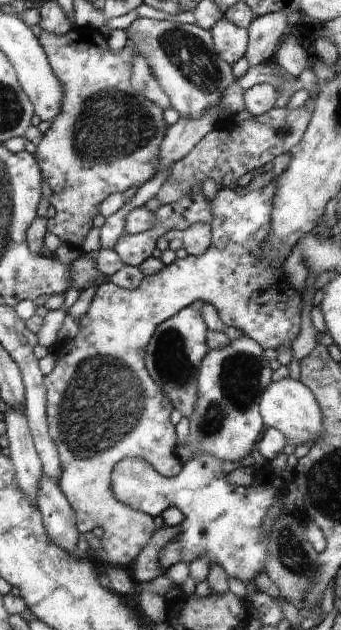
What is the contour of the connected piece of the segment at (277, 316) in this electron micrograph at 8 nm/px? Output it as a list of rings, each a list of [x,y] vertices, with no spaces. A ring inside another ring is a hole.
[[[283,153],[274,159],[271,173],[275,177],[263,189],[255,189],[243,196],[229,187],[218,189],[214,199],[209,203],[211,217],[213,217],[210,223],[212,238],[210,246],[203,255],[176,258],[173,263],[164,265],[157,275],[144,276],[141,284],[134,290],[121,288],[112,282],[103,282],[97,287],[87,313],[80,318],[79,332],[63,343],[55,367],[51,373],[44,376],[48,432],[57,448],[61,462],[59,487],[70,501],[71,507],[74,508],[79,532],[87,533],[97,527],[103,530],[102,537],[99,538],[100,546],[91,553],[100,560],[101,564],[131,567],[138,555],[142,553],[146,543],[157,533],[153,516],[135,510],[115,499],[113,471],[119,461],[127,457],[145,459],[157,473],[169,478],[185,469],[181,461],[175,457],[177,435],[175,435],[175,427],[169,421],[169,415],[173,411],[171,400],[146,370],[146,347],[154,335],[154,330],[157,330],[166,319],[178,314],[194,301],[203,301],[215,307],[226,327],[241,329],[244,335],[255,340],[263,351],[279,349],[282,345],[291,345],[298,338],[299,315],[303,307],[301,297],[299,297],[301,293],[289,282],[285,265],[269,263],[263,254],[263,245],[267,237],[271,235],[271,210],[275,207],[277,179],[291,165],[291,157],[293,157],[291,153]],[[281,281],[287,287],[287,291],[295,291],[293,309],[283,309],[283,303],[287,303],[289,295],[281,291],[283,289]],[[255,293],[259,297],[255,303],[251,303],[251,297]]]

